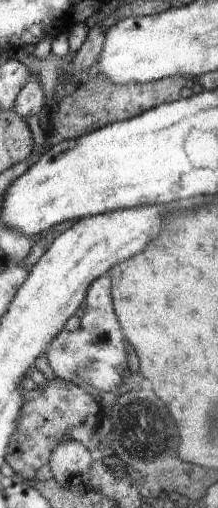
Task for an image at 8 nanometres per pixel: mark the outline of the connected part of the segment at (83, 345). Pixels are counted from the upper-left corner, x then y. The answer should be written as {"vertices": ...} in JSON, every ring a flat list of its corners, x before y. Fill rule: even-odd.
{"vertices":[[105,274,90,286,79,329,68,334,60,333,47,351,47,359,54,374,69,383,73,381,76,386,81,381,88,389,95,391,100,396,104,415,107,417,110,417,114,407,118,405,117,387,121,383,123,369,127,367,125,336,113,309,111,285,111,279]]}

